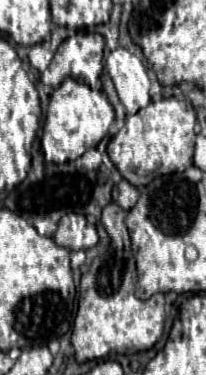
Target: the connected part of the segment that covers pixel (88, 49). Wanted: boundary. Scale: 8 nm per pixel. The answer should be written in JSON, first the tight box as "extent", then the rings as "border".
{"extent":[41,32,103,88],"border":[[[77,32],[63,40],[49,68],[41,74],[41,82],[57,88],[65,78],[98,85],[103,70],[103,36],[97,32]]]}

